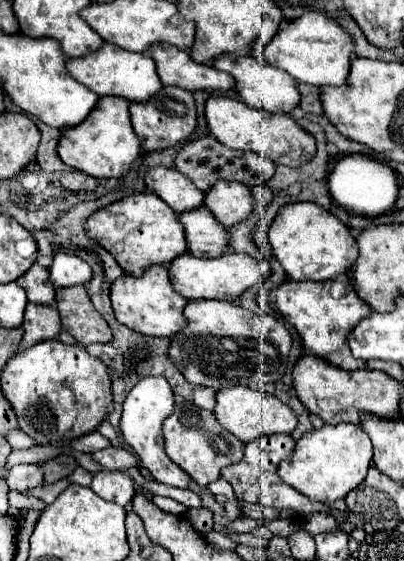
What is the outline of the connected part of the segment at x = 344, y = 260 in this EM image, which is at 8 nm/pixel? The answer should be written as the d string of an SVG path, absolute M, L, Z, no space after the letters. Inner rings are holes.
M294 202L284 206L274 218L266 238L286 274L298 282L336 278L350 272L358 258L358 244L350 234L350 228L314 202Z

